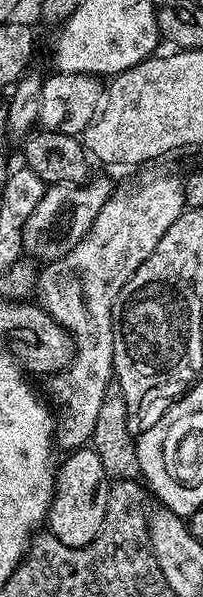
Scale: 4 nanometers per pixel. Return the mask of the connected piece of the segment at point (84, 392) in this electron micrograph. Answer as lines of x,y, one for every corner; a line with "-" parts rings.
155,175
144,181
132,191
112,194
101,209
91,232
68,255
48,262
47,267
38,272
35,295
40,307
48,312
75,338
74,362
50,376
46,394
55,395
54,410
57,412
57,443
66,449
78,449
95,434
97,412
101,410
101,401
105,401
107,387
113,381
113,325
115,320
115,302
122,291
131,282
133,273
153,253
153,249
165,237
165,229
177,221
185,209
183,202
183,179
175,175

